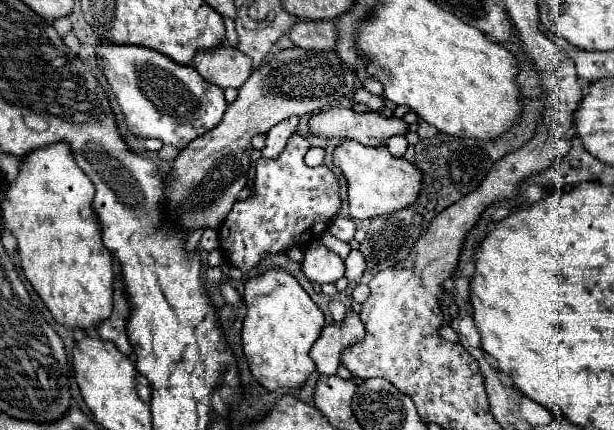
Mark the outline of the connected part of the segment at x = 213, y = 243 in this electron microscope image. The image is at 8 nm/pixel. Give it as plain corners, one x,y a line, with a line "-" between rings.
205,229
203,237
201,237
201,247
205,251
213,251
219,247
219,237
217,237
217,231
215,229

